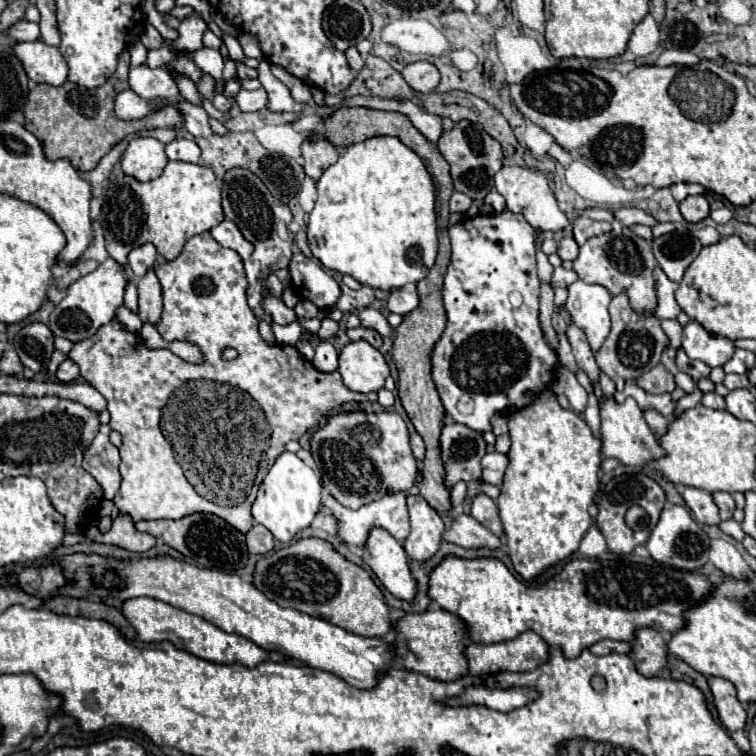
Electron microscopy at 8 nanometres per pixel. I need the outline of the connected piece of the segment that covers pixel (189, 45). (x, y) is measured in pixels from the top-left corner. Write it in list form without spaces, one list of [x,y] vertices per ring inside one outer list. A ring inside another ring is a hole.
[[[195,12],[193,16],[181,20],[181,26],[179,26],[179,38],[177,40],[171,40],[171,48],[185,48],[185,50],[197,50],[199,48],[199,40],[205,32],[207,24],[199,18],[199,14]]]

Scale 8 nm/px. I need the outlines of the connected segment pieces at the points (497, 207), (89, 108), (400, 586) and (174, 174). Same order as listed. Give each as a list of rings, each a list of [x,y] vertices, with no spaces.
[[[494,187],[491,189],[489,194],[485,196],[482,203],[490,204],[496,213],[501,213],[505,210],[505,206],[503,206],[503,196],[501,196]]]
[[[129,50],[121,52],[119,66],[115,74],[101,86],[101,88],[81,88],[73,86],[73,82],[65,82],[63,86],[49,86],[49,84],[37,84],[25,102],[25,128],[35,134],[45,150],[45,156],[49,160],[57,158],[69,158],[71,164],[77,170],[93,170],[99,160],[111,150],[109,146],[117,144],[131,132],[139,130],[151,130],[151,128],[177,128],[183,124],[183,114],[173,108],[165,106],[159,112],[147,114],[139,120],[119,120],[115,116],[115,96],[129,88],[127,74],[129,74]]]
[[[379,526],[371,528],[363,546],[363,562],[395,598],[411,600],[415,596],[415,580],[407,566],[407,554],[387,530]]]
[[[169,160],[163,174],[151,182],[141,184],[123,174],[111,180],[105,188],[99,226],[103,230],[109,256],[128,269],[127,254],[131,248],[151,242],[165,260],[173,260],[189,238],[211,230],[223,218],[221,190],[215,174],[199,164]]]

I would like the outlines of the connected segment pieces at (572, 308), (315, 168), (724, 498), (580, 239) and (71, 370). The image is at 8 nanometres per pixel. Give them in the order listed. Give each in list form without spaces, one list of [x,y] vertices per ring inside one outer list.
[[[577,280],[569,286],[565,308],[571,316],[571,322],[585,332],[593,352],[601,348],[603,340],[611,330],[611,320],[607,310],[609,302],[611,294],[599,284],[587,284]]]
[[[313,136],[307,138],[301,146],[303,158],[305,158],[305,174],[313,180],[317,180],[329,166],[333,166],[333,162],[337,162],[337,148],[333,144],[329,144],[329,140],[325,136]]]
[[[713,492],[713,500],[715,500],[715,504],[719,506],[721,520],[729,520],[729,518],[733,516],[733,510],[735,510],[733,496],[727,494],[727,492]]]
[[[579,216],[575,218],[573,222],[573,236],[577,240],[577,244],[581,246],[587,238],[591,236],[601,236],[605,232],[611,230],[611,224],[609,222],[597,222],[597,220],[591,220],[587,216]]]
[[[65,358],[65,362],[59,364],[55,376],[57,376],[61,382],[73,382],[73,380],[79,376],[79,366],[77,366],[71,358]]]

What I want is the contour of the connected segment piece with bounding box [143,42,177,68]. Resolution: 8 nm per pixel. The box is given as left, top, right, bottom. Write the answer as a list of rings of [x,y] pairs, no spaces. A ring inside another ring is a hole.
[[[169,42],[163,44],[163,48],[159,50],[149,50],[147,52],[147,60],[143,62],[143,66],[149,66],[149,68],[157,68],[157,66],[165,66],[169,62],[169,58],[175,58],[177,52],[173,52],[169,48]]]

